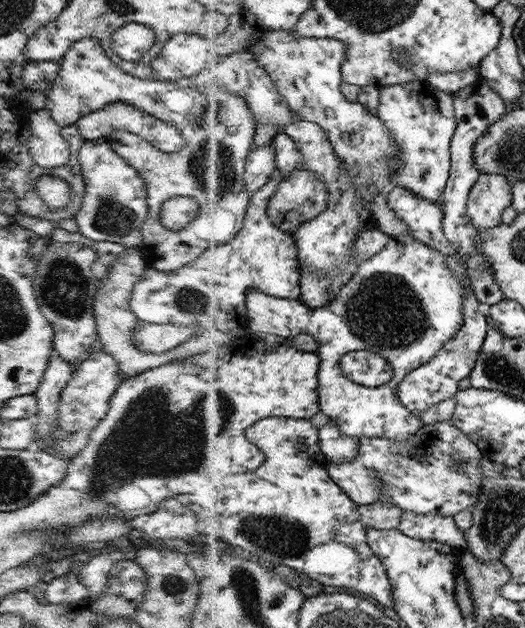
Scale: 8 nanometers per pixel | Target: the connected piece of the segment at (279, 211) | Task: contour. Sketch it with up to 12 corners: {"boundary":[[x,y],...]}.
{"boundary":[[291,171],[271,199],[270,215],[295,236],[329,209],[318,172]]}

